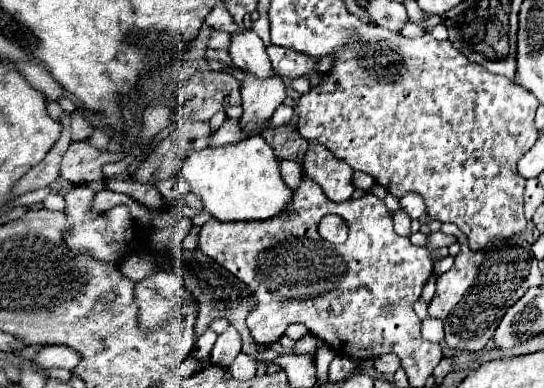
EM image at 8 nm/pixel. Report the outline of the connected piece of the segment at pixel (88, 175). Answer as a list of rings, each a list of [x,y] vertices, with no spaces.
[[[88,140],[70,142],[66,154],[62,156],[60,176],[72,184],[90,184],[102,180],[102,166],[106,162],[118,162],[124,152],[108,152],[94,148]]]

